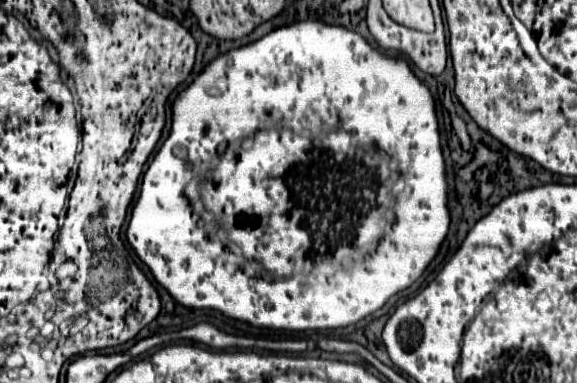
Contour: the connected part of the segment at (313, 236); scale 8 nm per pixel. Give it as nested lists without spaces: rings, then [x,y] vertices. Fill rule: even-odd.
[[[297,21],[297,23],[291,23],[291,25],[283,25],[283,27],[279,27],[279,29],[275,29],[275,31],[271,31],[271,33],[267,33],[267,35],[265,35],[265,37],[261,37],[261,39],[257,39],[257,41],[251,41],[251,43],[247,43],[247,45],[243,45],[243,47],[237,47],[237,49],[231,49],[231,51],[227,51],[227,53],[225,53],[225,55],[219,55],[219,57],[217,57],[217,59],[213,59],[213,61],[209,61],[209,63],[207,63],[207,65],[205,65],[205,67],[203,67],[203,71],[201,71],[201,73],[199,73],[199,75],[195,75],[195,79],[193,79],[193,81],[191,81],[191,83],[189,83],[189,85],[187,85],[187,87],[185,87],[185,89],[183,89],[183,91],[179,91],[179,95],[177,95],[177,97],[175,97],[175,101],[173,101],[173,107],[171,107],[171,131],[169,131],[169,137],[167,137],[167,139],[165,139],[165,143],[163,143],[163,145],[161,145],[161,149],[159,149],[159,151],[157,151],[157,155],[155,155],[155,157],[153,157],[153,161],[151,161],[151,165],[149,165],[149,169],[147,169],[147,173],[145,173],[145,175],[143,175],[143,181],[141,181],[141,189],[139,189],[139,197],[137,197],[137,201],[135,201],[135,205],[133,205],[133,209],[131,209],[131,219],[129,219],[129,227],[127,227],[127,241],[129,241],[129,245],[131,245],[131,247],[133,247],[133,251],[135,251],[135,253],[137,253],[137,257],[139,257],[139,259],[141,259],[141,261],[143,261],[143,263],[145,263],[145,265],[147,265],[147,267],[149,267],[149,271],[151,271],[151,275],[153,275],[153,277],[155,277],[155,281],[157,281],[157,283],[159,283],[159,285],[161,285],[161,287],[163,287],[163,289],[165,289],[165,291],[167,291],[167,293],[169,293],[169,295],[171,295],[171,297],[173,297],[173,299],[175,299],[175,301],[177,301],[177,303],[179,303],[179,305],[183,305],[183,307],[187,307],[187,309],[213,309],[213,311],[219,311],[219,313],[223,313],[223,315],[225,315],[225,317],[229,317],[229,319],[237,319],[237,321],[243,321],[243,323],[249,323],[249,325],[253,325],[253,327],[267,327],[267,329],[277,329],[277,331],[325,331],[325,329],[341,329],[341,327],[349,327],[349,325],[355,325],[355,323],[359,323],[359,321],[361,321],[361,319],[365,319],[365,317],[367,317],[367,315],[373,315],[373,313],[375,313],[375,311],[379,311],[379,309],[381,309],[381,307],[383,307],[383,305],[385,305],[385,303],[387,303],[387,301],[389,301],[389,299],[391,299],[391,297],[393,297],[393,295],[397,295],[397,293],[399,293],[399,291],[405,291],[405,289],[407,289],[407,287],[409,287],[409,285],[413,285],[413,283],[415,283],[415,281],[417,281],[417,279],[419,279],[419,277],[421,277],[421,275],[423,275],[423,271],[425,271],[425,269],[427,269],[427,265],[429,265],[429,263],[431,263],[431,261],[433,261],[433,259],[435,259],[435,255],[437,255],[437,253],[439,253],[439,247],[441,247],[441,243],[443,243],[443,241],[445,241],[445,237],[447,237],[447,233],[449,233],[449,225],[451,225],[451,213],[449,213],[449,207],[447,207],[447,201],[449,201],[449,199],[447,199],[447,195],[449,195],[449,193],[447,193],[447,177],[445,177],[445,159],[443,159],[443,151],[441,151],[441,135],[439,135],[439,121],[437,121],[437,111],[435,111],[435,99],[433,99],[433,95],[431,95],[431,91],[429,91],[429,87],[427,87],[427,85],[425,85],[425,83],[423,83],[423,81],[419,81],[419,79],[417,79],[417,77],[415,77],[415,75],[413,75],[413,71],[411,71],[411,67],[409,67],[409,63],[407,63],[407,61],[405,61],[405,59],[401,59],[401,57],[391,57],[391,55],[385,55],[385,53],[381,53],[381,51],[377,51],[377,49],[375,49],[375,47],[371,47],[371,45],[369,45],[369,43],[367,43],[367,41],[365,41],[365,39],[363,39],[363,37],[361,37],[361,35],[359,35],[359,33],[355,33],[355,31],[351,31],[351,29],[347,29],[347,27],[343,27],[343,25],[329,25],[329,23],[323,23],[323,21]],[[283,119],[285,119],[285,125],[289,125],[289,127],[281,127],[281,125],[279,125],[279,121],[283,121]],[[331,123],[343,123],[343,127],[347,127],[347,131],[353,131],[353,138],[352,138],[352,143],[353,143],[353,144],[354,144],[354,145],[355,145],[355,146],[356,146],[356,147],[353,147],[353,145],[351,145],[351,133],[347,133],[347,131],[343,131],[343,129],[341,129],[341,127],[339,127],[339,125],[337,125],[337,127],[331,127]],[[323,127],[331,127],[331,129],[327,129],[327,131],[325,131],[325,133],[321,133],[321,135],[311,135],[311,133],[297,133],[297,131],[315,131],[315,133],[319,133],[319,131],[321,131],[321,129],[323,129]],[[237,141],[239,141],[239,143],[241,143],[241,147],[237,147],[237,153],[235,153],[235,163],[233,163],[233,165],[215,165],[215,169],[213,169],[213,173],[211,173],[211,175],[209,175],[209,179],[211,179],[211,181],[205,181],[205,183],[199,183],[199,193],[201,193],[201,199],[203,199],[203,205],[205,205],[205,209],[207,209],[207,211],[211,211],[211,213],[213,213],[213,217],[215,217],[215,221],[217,221],[217,225],[219,225],[219,229],[225,229],[225,231],[227,231],[227,235],[229,235],[229,239],[231,239],[231,241],[233,241],[233,243],[235,243],[235,246],[236,246],[236,247],[235,247],[235,250],[236,250],[236,252],[235,252],[235,251],[229,251],[229,250],[228,250],[228,248],[227,248],[227,245],[226,245],[226,244],[225,244],[225,243],[224,243],[224,242],[222,242],[222,241],[221,241],[221,240],[220,240],[220,239],[219,239],[219,237],[218,237],[218,236],[217,236],[217,230],[211,230],[211,231],[210,231],[210,233],[214,233],[214,234],[215,234],[215,236],[214,236],[214,237],[213,237],[213,238],[212,238],[212,240],[211,240],[211,237],[209,237],[209,233],[207,233],[207,231],[205,231],[205,229],[203,229],[203,223],[199,223],[199,221],[197,221],[197,219],[195,219],[195,217],[193,217],[193,213],[191,213],[191,209],[189,209],[189,203],[187,203],[187,199],[185,199],[185,195],[183,195],[183,185],[185,185],[185,183],[187,183],[187,181],[189,181],[189,179],[195,179],[195,177],[201,177],[201,175],[203,175],[203,173],[205,173],[205,171],[207,171],[207,169],[209,169],[209,167],[211,167],[211,161],[213,161],[213,155],[215,155],[215,153],[223,153],[223,151],[225,151],[225,147],[227,147],[227,143],[237,143]],[[389,179],[392,179],[392,180],[393,180],[393,181],[394,181],[394,184],[389,184]],[[219,242],[220,242],[220,243],[222,243],[222,244],[223,244],[223,246],[224,246],[224,247],[223,247],[223,251],[219,251],[219,247],[215,247],[215,243],[219,243]],[[241,257],[243,257],[243,259],[255,259],[255,261],[259,261],[259,265],[261,265],[261,269],[263,269],[263,275],[265,275],[265,277],[257,277],[257,275],[255,275],[255,271],[247,271],[247,269],[243,269],[243,267],[241,267],[241,261],[243,261],[243,259],[241,259]],[[352,261],[355,261],[355,262],[357,262],[357,263],[360,263],[360,264],[361,264],[361,263],[363,263],[363,271],[367,271],[367,279],[371,279],[371,283],[377,283],[377,287],[369,287],[369,289],[367,289],[367,279],[365,279],[365,281],[363,281],[363,275],[361,275],[361,279],[359,279],[359,273],[357,273],[357,275],[355,275],[355,271],[347,271],[347,267],[351,267],[351,265],[349,265],[349,264],[350,264],[350,263],[351,263],[351,262],[352,262]]]

